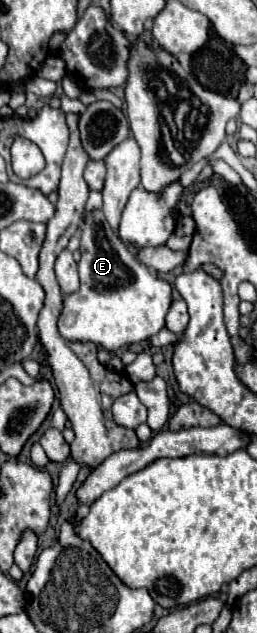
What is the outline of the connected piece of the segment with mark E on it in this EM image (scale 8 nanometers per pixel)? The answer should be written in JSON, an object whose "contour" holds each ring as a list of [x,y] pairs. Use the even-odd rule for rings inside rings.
{"contour":[[[101,209],[85,213],[79,231],[81,289],[63,297],[59,333],[69,341],[91,341],[107,351],[143,343],[157,335],[165,327],[167,307],[171,307],[171,285],[135,259],[129,247],[113,233]]]}

